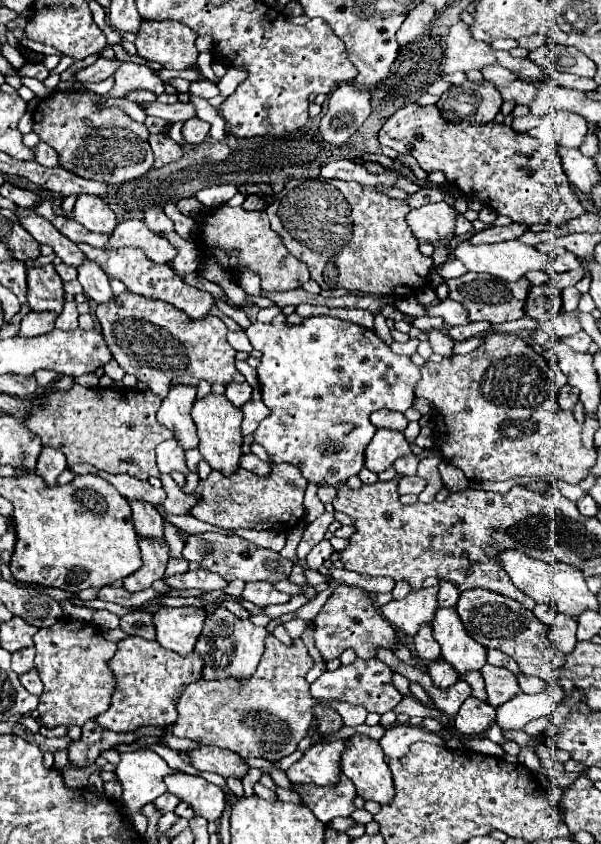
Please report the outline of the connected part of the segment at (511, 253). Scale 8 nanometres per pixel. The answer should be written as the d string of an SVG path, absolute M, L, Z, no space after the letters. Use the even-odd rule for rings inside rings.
M514 239L514 241L502 241L502 243L492 243L492 245L472 245L468 241L460 241L456 245L456 249L454 249L454 255L468 267L468 271L490 273L490 275L500 277L504 281L518 281L528 271L546 269L546 265L548 265L548 255L546 253L538 251L532 245L524 245L518 239Z

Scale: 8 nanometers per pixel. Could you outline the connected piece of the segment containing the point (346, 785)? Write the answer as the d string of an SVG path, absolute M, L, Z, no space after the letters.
M340 777L340 783L334 787L318 787L318 785L294 785L294 789L304 799L306 807L314 811L316 819L322 823L330 823L334 817L350 817L354 807L354 785L348 777Z

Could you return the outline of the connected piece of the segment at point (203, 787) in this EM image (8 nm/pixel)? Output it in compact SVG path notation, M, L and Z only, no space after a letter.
M176 769L166 777L164 783L168 787L168 793L174 793L176 797L180 797L188 805L192 805L192 809L198 815L206 817L208 821L216 821L222 815L222 811L226 809L224 791L220 787L208 783L200 775L188 775L188 773Z

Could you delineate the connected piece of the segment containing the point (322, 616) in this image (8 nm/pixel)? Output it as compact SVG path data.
M338 585L314 619L314 643L324 659L336 659L344 649L354 649L358 657L374 657L376 647L392 649L398 643L392 625L376 611L366 591Z

